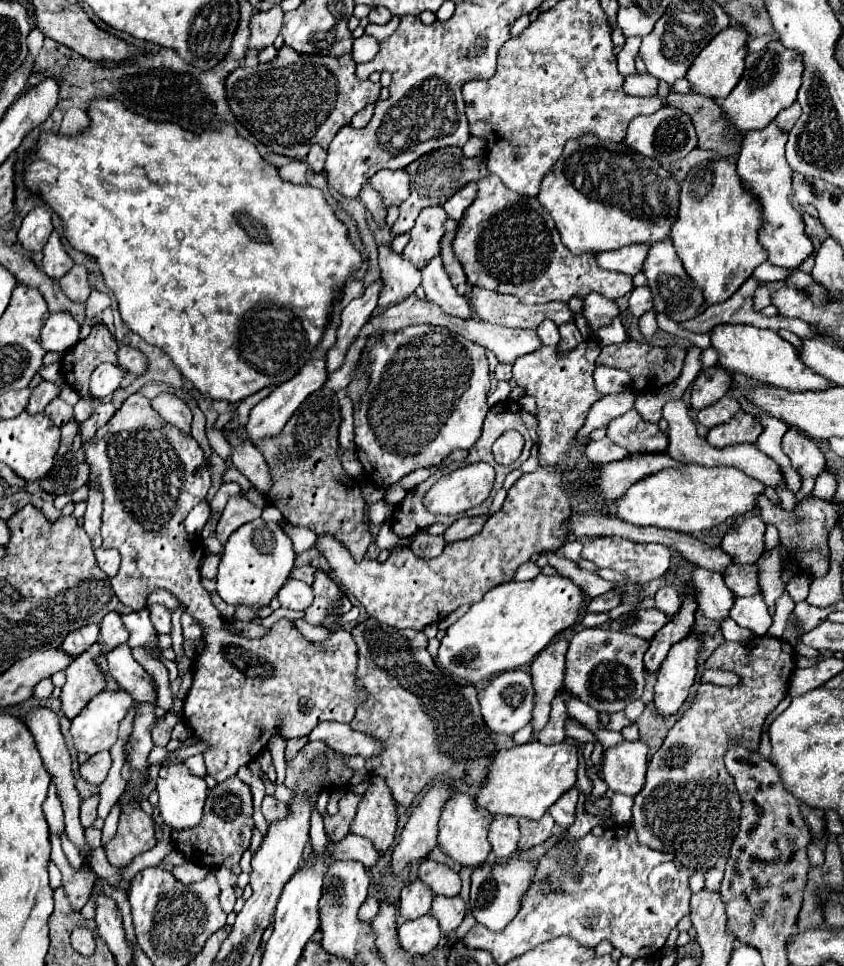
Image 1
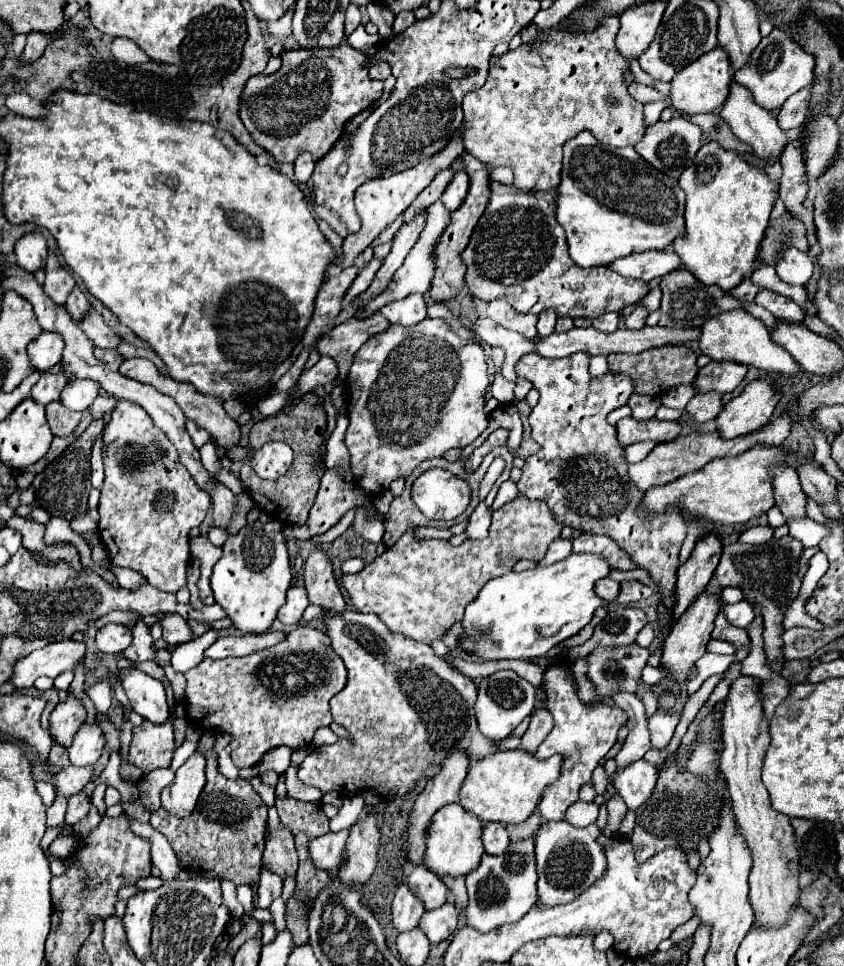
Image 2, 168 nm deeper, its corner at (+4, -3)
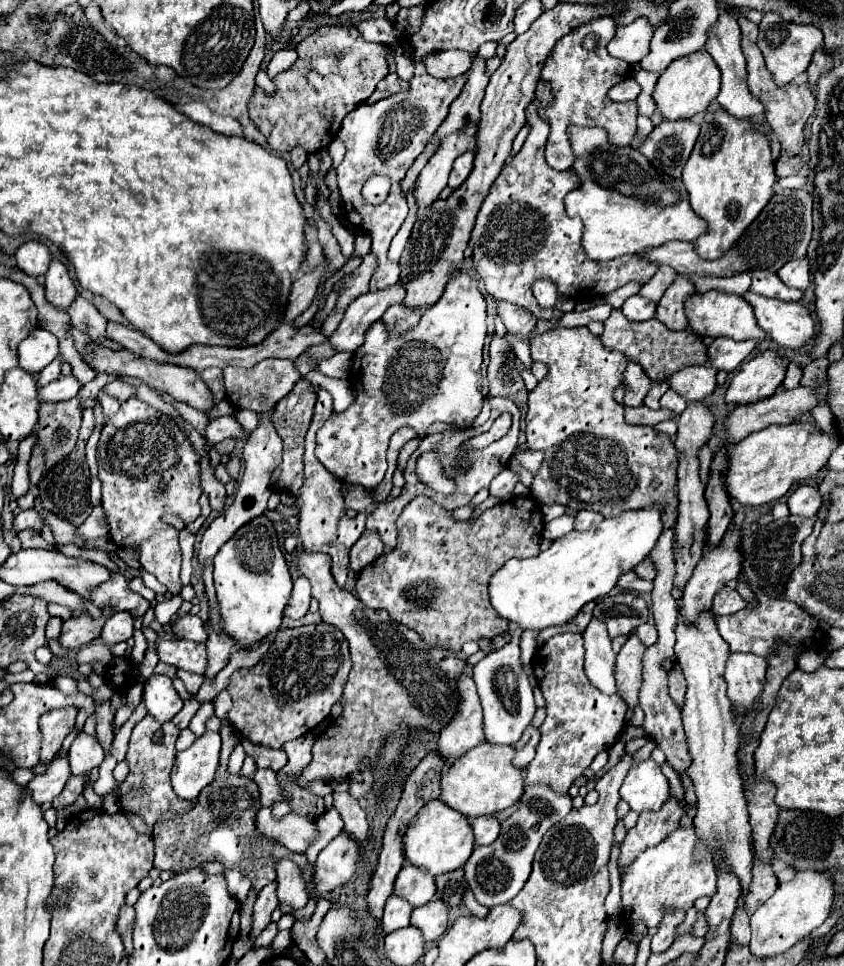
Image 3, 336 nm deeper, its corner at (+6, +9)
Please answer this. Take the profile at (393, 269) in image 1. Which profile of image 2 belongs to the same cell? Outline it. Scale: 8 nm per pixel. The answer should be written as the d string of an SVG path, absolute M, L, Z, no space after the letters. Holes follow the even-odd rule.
M415 293L415 295L409 295L401 301L393 301L389 305L385 305L385 309L379 311L385 319L389 319L391 323L399 323L403 327L409 327L409 325L415 325L419 323L421 319L425 319L425 299L423 295Z

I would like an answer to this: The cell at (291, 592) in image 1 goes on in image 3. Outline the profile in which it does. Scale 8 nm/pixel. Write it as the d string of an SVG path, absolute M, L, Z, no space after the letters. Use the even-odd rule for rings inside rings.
M299 577L293 585L293 595L289 605L285 607L285 615L291 619L303 619L305 613L309 611L309 603L311 603L311 585L307 577Z

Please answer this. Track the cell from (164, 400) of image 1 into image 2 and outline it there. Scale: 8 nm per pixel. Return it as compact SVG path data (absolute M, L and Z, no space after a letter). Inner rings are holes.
M187 421L185 423L185 427L187 427L187 433L189 433L189 437L191 437L191 441L193 441L193 445L195 447L201 447L203 443L207 443L209 441L209 433L205 431L205 429L201 429L199 425L195 425L193 421Z

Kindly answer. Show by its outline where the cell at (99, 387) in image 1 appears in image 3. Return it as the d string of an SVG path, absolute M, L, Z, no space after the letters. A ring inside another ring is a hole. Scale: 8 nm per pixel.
M69 375L69 377L59 377L57 381L45 385L39 389L39 403L47 403L47 401L67 401L77 397L81 389L81 383Z

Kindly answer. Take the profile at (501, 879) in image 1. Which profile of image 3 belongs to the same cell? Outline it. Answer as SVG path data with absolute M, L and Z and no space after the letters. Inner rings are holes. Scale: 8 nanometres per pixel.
M525 785L523 797L519 799L519 809L501 823L499 837L487 847L475 847L473 855L463 865L465 879L475 899L485 907L509 903L523 889L531 875L531 863L541 837L571 809L573 805L567 793L555 793L553 789L547 789L547 785Z

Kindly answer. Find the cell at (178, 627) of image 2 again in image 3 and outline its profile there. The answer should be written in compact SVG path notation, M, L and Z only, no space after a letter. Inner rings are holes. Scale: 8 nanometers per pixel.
M181 615L177 619L177 623L171 627L171 631L179 637L179 639L189 639L195 643L205 643L207 641L207 629L205 623L197 617L197 615Z

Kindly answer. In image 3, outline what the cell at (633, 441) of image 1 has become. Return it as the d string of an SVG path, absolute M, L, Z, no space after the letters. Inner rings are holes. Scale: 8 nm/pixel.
M645 405L641 407L625 407L625 421L629 425L657 425L669 417L675 417L675 413L671 413L669 409L649 409Z

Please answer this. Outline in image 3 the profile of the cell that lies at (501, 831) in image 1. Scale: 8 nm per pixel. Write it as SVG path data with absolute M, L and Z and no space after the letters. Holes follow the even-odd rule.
M491 815L475 817L471 827L475 835L475 845L491 845L491 841L495 841L499 835L499 821Z

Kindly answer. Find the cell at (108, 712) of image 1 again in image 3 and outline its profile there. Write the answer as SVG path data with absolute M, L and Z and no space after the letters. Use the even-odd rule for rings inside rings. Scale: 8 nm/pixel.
M79 733L69 749L69 767L71 775L87 775L91 769L99 767L105 753L103 747L99 745L97 737L91 737L87 733Z

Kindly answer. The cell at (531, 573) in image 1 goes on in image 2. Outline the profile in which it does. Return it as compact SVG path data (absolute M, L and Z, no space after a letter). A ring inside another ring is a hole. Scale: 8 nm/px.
M559 537L557 541L553 541L551 551L547 553L547 557L545 557L539 565L541 565L541 567L553 565L553 563L557 563L557 561L565 559L569 553L571 553L571 539L561 539L561 537Z

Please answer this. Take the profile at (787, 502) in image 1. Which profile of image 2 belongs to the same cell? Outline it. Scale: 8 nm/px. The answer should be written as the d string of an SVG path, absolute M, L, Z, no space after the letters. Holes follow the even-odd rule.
M801 517L801 519L787 519L787 527L789 527L789 535L797 541L803 543L803 547L815 547L827 533L827 527L809 519L809 517Z

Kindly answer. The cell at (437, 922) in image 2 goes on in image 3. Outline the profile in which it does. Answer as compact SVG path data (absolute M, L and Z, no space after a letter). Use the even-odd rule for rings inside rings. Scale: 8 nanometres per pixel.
M433 899L427 905L413 909L411 925L423 933L425 943L433 943L435 939L439 939L445 933L447 911L449 911L449 907L439 899Z

